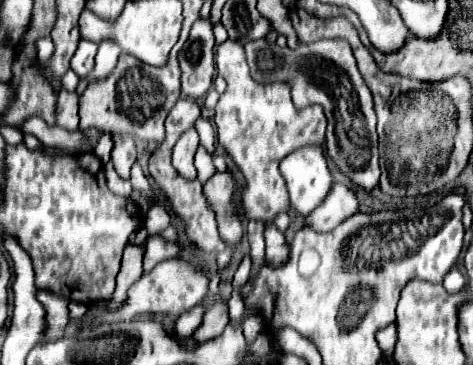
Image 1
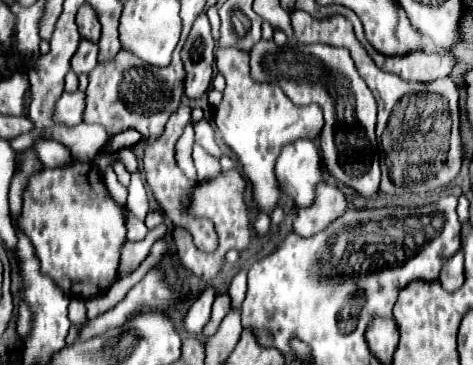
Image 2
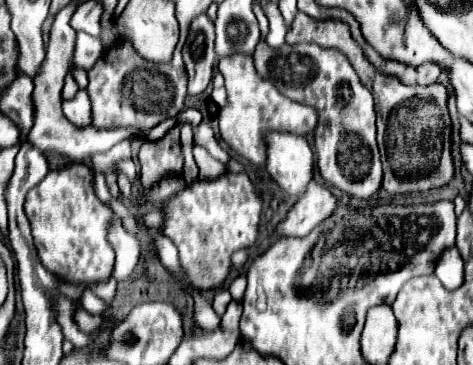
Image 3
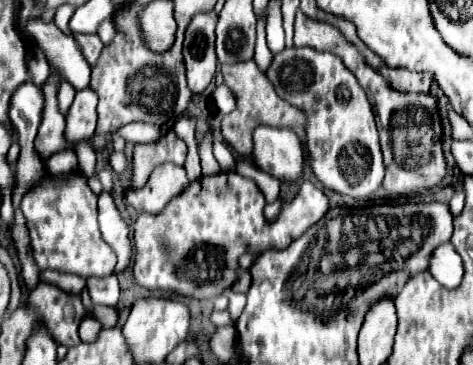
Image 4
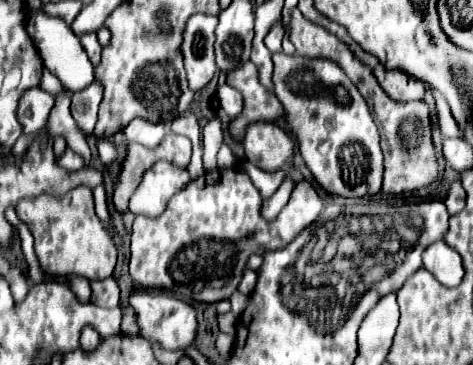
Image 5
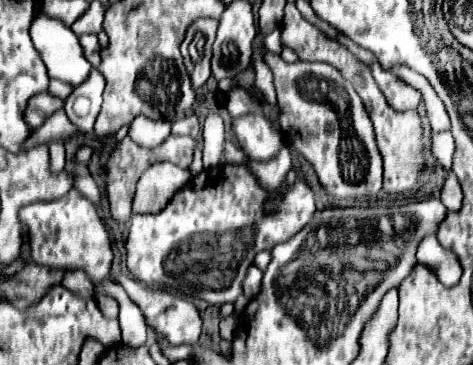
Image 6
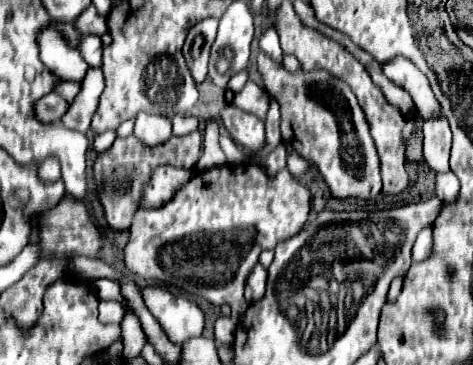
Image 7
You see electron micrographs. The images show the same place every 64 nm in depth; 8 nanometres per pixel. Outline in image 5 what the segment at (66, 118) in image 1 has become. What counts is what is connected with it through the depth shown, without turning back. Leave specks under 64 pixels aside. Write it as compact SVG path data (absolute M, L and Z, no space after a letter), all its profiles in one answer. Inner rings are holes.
M96 80L88 88L72 94L72 104L70 104L72 118L76 120L78 128L86 136L90 136L94 132L100 102L102 102L102 84L96 82Z

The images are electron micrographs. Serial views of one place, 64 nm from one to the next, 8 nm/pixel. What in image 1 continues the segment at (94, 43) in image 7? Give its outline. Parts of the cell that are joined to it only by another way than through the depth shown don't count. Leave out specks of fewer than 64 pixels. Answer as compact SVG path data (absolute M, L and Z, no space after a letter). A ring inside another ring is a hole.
M80 40L78 44L78 50L76 54L72 56L72 70L78 74L78 76L88 76L92 70L94 70L94 56L96 56L96 50L98 46L94 42L88 42L88 40Z

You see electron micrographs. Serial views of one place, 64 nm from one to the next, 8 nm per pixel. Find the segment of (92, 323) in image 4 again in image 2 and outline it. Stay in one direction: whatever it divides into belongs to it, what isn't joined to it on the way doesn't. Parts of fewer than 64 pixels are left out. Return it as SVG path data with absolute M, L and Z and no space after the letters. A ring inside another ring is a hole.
M72 298L70 300L68 318L70 318L70 322L74 322L78 326L84 326L88 322L88 318L86 318L86 306L84 306L84 300L82 298Z

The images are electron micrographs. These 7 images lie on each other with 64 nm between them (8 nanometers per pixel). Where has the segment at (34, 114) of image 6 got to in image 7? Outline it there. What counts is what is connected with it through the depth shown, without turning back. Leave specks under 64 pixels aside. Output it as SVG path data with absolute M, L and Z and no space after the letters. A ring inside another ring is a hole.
M52 92L36 102L36 116L44 122L58 122L66 114L68 106L70 104L58 92Z

